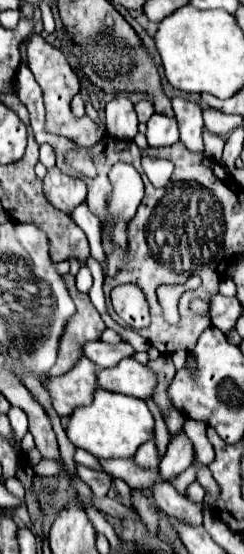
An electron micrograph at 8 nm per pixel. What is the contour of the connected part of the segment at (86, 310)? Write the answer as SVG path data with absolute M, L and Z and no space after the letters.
M67 274L63 278L65 278L69 294L77 306L77 314L69 320L69 324L63 332L63 338L59 342L59 356L51 370L51 376L61 376L61 374L69 372L83 356L83 344L91 342L91 340L99 340L105 330L105 322L101 320L99 312L91 304L89 296L81 294L75 288L75 276Z

